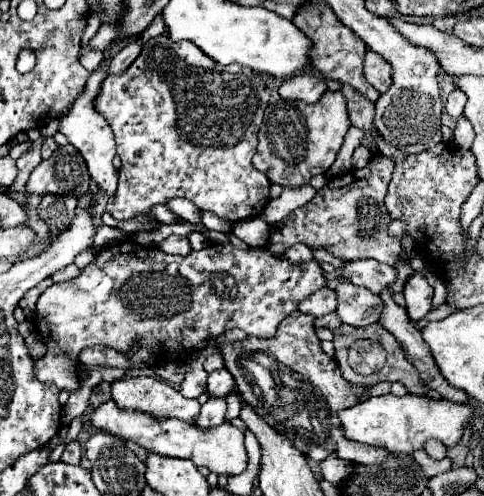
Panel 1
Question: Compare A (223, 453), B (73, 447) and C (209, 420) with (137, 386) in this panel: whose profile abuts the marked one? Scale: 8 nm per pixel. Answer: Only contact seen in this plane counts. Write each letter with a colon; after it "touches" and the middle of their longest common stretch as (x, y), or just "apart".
A: touches (150, 414)
B: apart
C: touches (198, 414)

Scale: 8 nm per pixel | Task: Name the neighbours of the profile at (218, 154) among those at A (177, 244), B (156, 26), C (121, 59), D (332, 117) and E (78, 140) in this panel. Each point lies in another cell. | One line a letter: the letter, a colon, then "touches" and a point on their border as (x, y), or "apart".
A: apart
B: touches (151, 37)
C: touches (129, 65)
D: touches (256, 148)
E: touches (104, 115)

